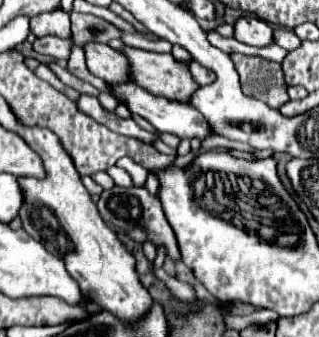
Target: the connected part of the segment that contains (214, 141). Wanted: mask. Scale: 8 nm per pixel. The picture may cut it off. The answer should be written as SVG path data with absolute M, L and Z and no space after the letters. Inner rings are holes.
M213 135L211 137L208 137L205 139L205 141L201 142L201 145L197 151L197 155L205 152L208 149L213 149L217 147L226 147L226 148L233 148L238 150L245 150L245 151L253 151L254 149L252 147L249 147L249 145L245 145L243 143L239 143L236 141L231 141L225 137L221 137L218 135Z

